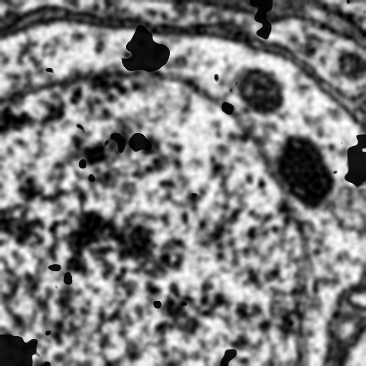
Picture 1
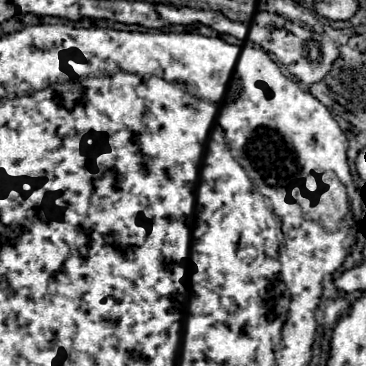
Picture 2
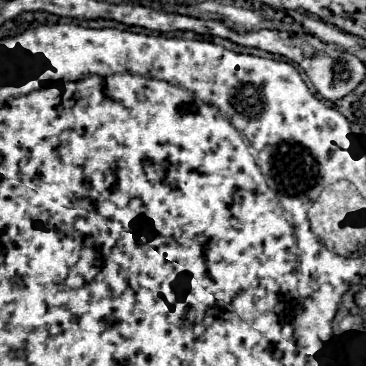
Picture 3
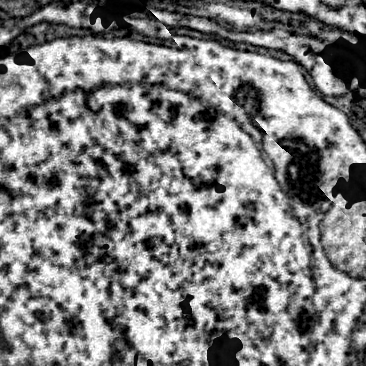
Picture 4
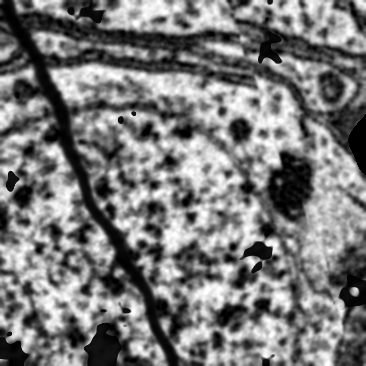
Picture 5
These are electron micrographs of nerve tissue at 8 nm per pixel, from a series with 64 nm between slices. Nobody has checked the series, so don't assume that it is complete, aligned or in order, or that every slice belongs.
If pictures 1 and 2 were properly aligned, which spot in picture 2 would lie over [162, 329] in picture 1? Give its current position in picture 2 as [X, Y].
[168, 332]

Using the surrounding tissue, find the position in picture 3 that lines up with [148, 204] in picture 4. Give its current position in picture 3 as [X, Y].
[133, 192]

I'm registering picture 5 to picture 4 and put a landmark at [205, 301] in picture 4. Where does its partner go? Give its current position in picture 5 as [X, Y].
[182, 322]

